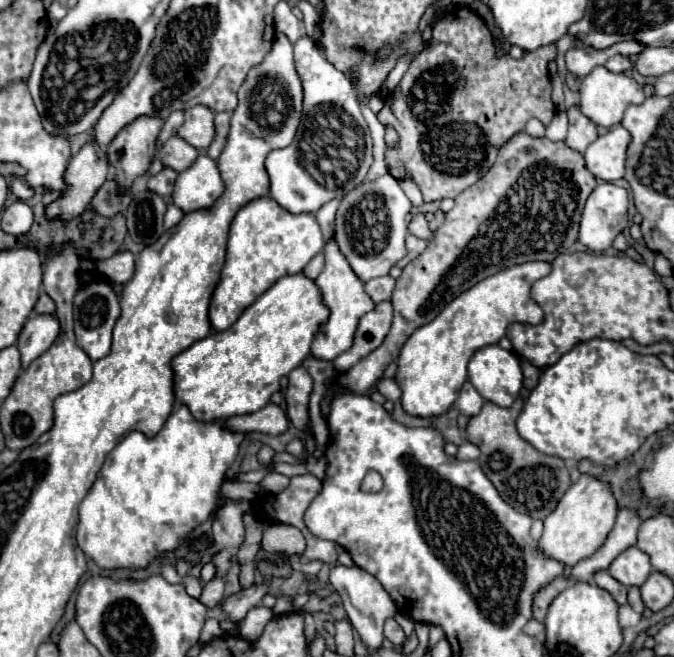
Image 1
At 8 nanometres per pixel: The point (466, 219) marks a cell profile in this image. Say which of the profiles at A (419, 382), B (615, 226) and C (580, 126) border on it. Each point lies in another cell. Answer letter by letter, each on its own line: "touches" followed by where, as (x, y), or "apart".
A: touches (465, 291)
B: touches (582, 211)
C: touches (572, 149)

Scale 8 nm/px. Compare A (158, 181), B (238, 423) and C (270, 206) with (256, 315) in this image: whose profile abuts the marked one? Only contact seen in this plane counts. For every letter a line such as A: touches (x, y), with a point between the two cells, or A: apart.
A: apart
B: touches (246, 413)
C: touches (255, 300)

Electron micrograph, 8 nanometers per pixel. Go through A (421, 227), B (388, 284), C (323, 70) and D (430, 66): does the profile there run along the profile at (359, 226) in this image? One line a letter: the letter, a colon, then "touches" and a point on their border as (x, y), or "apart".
A: touches (406, 224)
B: touches (376, 277)
C: touches (353, 188)
D: touches (393, 176)

